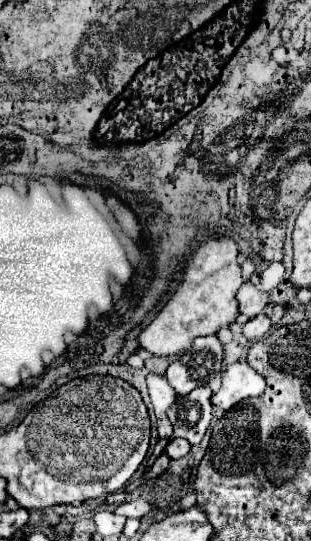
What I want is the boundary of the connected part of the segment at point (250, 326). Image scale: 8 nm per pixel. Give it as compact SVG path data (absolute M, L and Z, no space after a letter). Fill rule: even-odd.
M259 314L255 318L251 318L245 326L243 326L243 336L249 340L259 340L265 336L265 332L269 330L271 320L265 314Z

